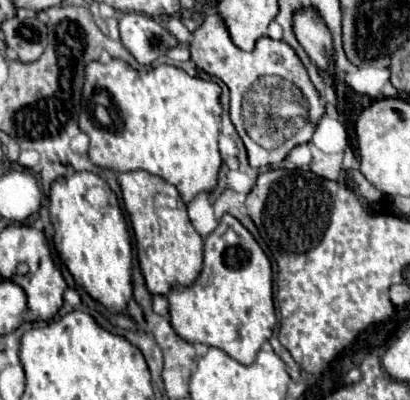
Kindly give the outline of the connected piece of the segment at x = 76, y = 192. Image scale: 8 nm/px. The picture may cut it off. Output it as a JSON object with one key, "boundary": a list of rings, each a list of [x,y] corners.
{"boundary":[[[87,170],[57,178],[49,192],[49,214],[55,228],[55,248],[77,284],[111,312],[127,310],[127,300],[133,296],[131,238],[107,180]]]}

